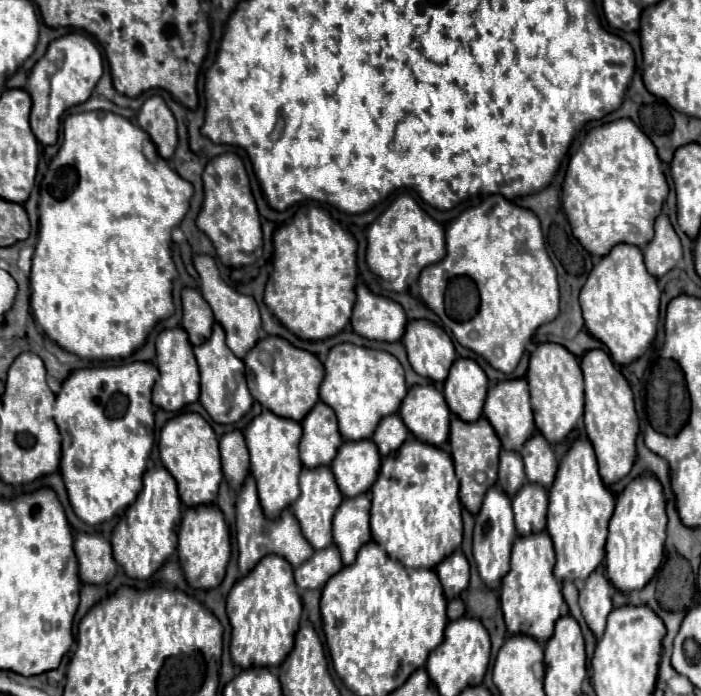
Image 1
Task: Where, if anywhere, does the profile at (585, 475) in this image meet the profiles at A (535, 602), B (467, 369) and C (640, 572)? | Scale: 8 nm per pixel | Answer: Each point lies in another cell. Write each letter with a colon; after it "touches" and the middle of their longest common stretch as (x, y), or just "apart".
A: touches (555, 555)
B: apart
C: touches (607, 530)

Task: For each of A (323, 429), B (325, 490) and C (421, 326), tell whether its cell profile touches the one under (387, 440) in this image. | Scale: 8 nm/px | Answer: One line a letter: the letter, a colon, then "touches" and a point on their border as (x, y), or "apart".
A: apart
B: apart
C: apart

